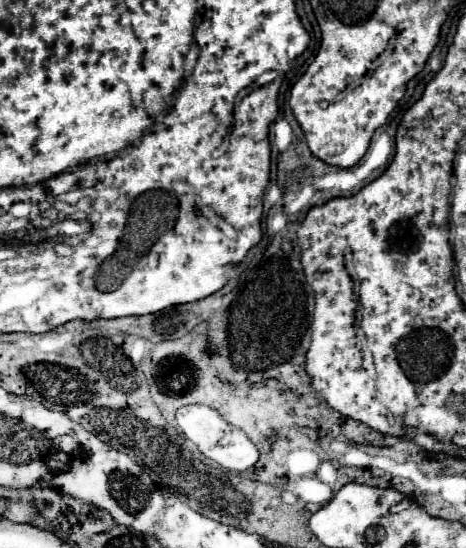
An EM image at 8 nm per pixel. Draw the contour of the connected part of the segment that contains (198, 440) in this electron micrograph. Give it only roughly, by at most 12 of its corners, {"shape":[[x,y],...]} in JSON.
{"shape":[[185,405],[177,423],[199,451],[231,471],[259,459],[243,429],[207,405]]}

